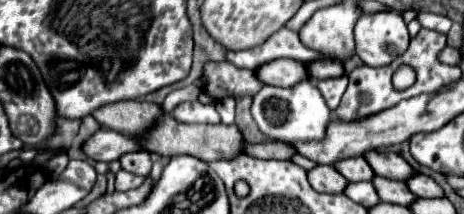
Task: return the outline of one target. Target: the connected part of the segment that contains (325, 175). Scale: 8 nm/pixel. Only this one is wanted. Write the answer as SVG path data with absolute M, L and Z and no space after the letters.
M316 166L308 172L308 180L316 192L342 194L350 184L334 166Z

